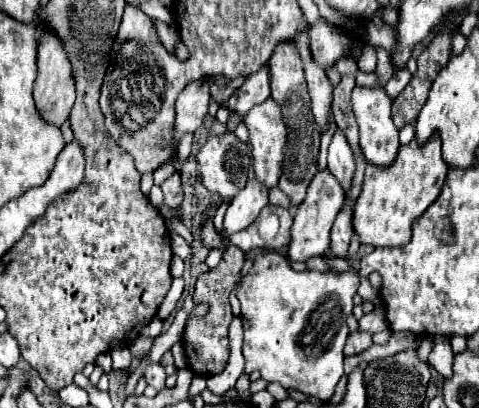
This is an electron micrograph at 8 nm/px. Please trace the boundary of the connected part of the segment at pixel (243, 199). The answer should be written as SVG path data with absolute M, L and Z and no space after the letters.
M256 177L248 181L248 185L232 199L226 215L224 215L224 231L226 233L236 233L246 229L260 213L260 209L268 203L268 193L266 185L262 185Z

